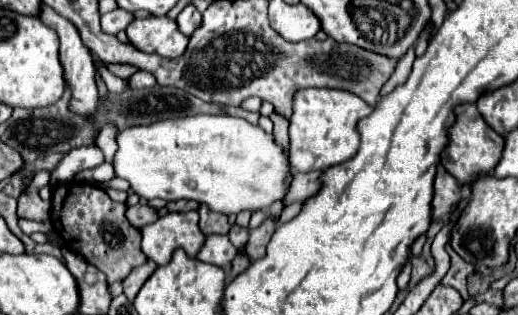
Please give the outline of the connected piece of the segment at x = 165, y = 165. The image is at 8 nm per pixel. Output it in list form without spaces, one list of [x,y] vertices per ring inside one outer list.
[[[191,115],[179,119],[161,119],[151,125],[127,127],[117,133],[117,153],[113,157],[115,177],[127,179],[131,189],[143,199],[161,197],[165,201],[195,199],[217,213],[239,213],[243,209],[267,209],[285,195],[285,177],[291,171],[283,149],[259,125],[233,115]]]

